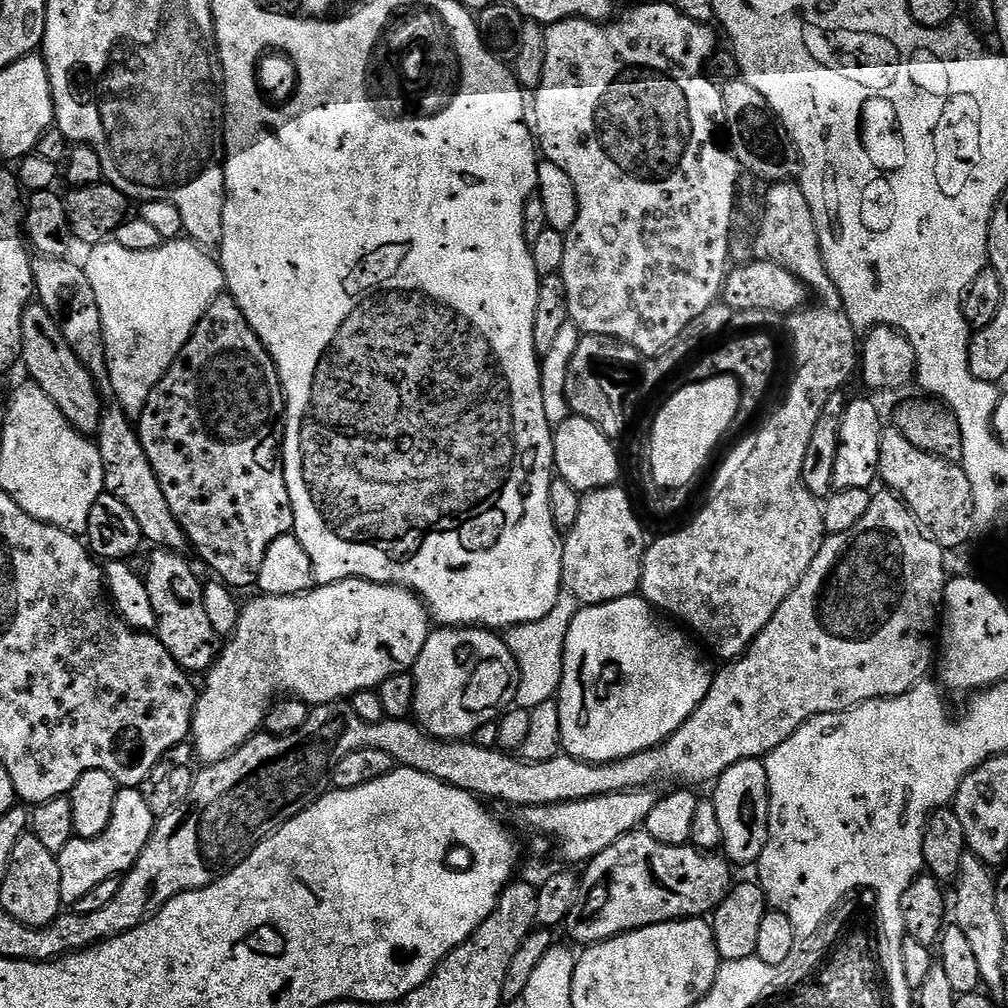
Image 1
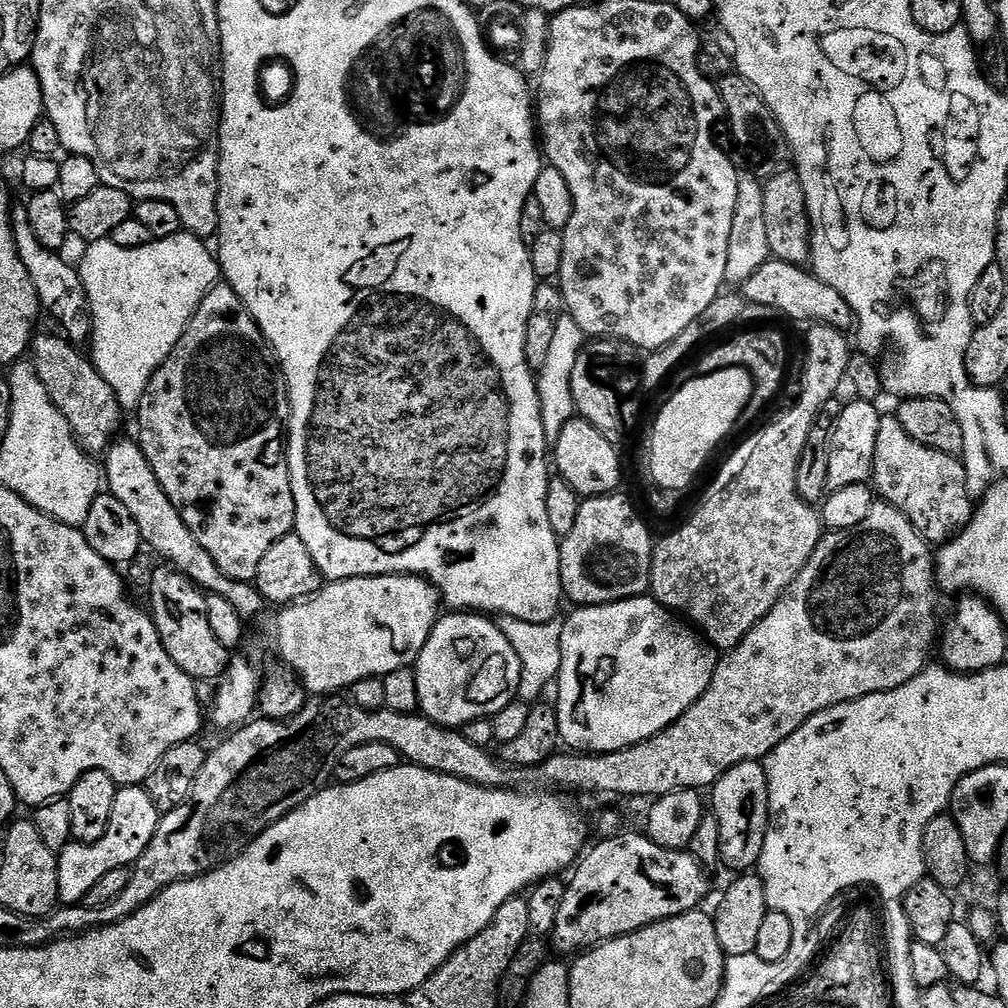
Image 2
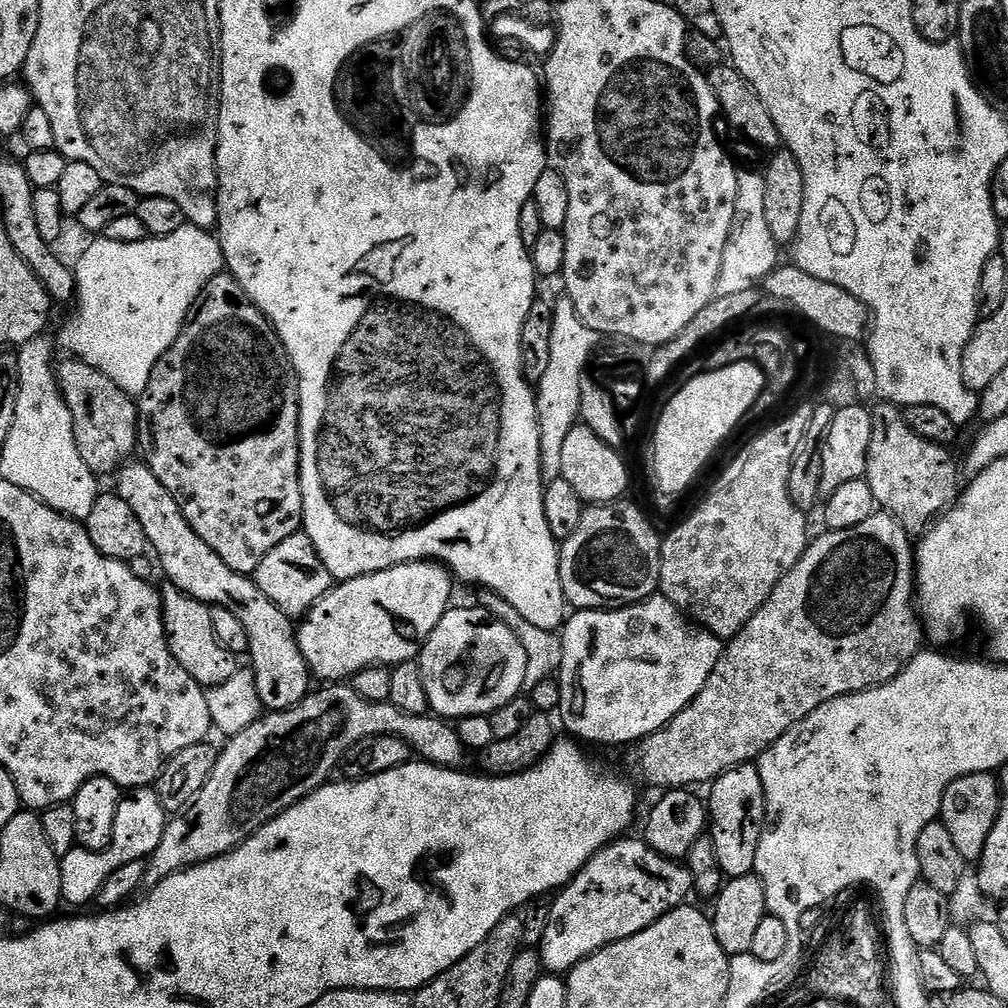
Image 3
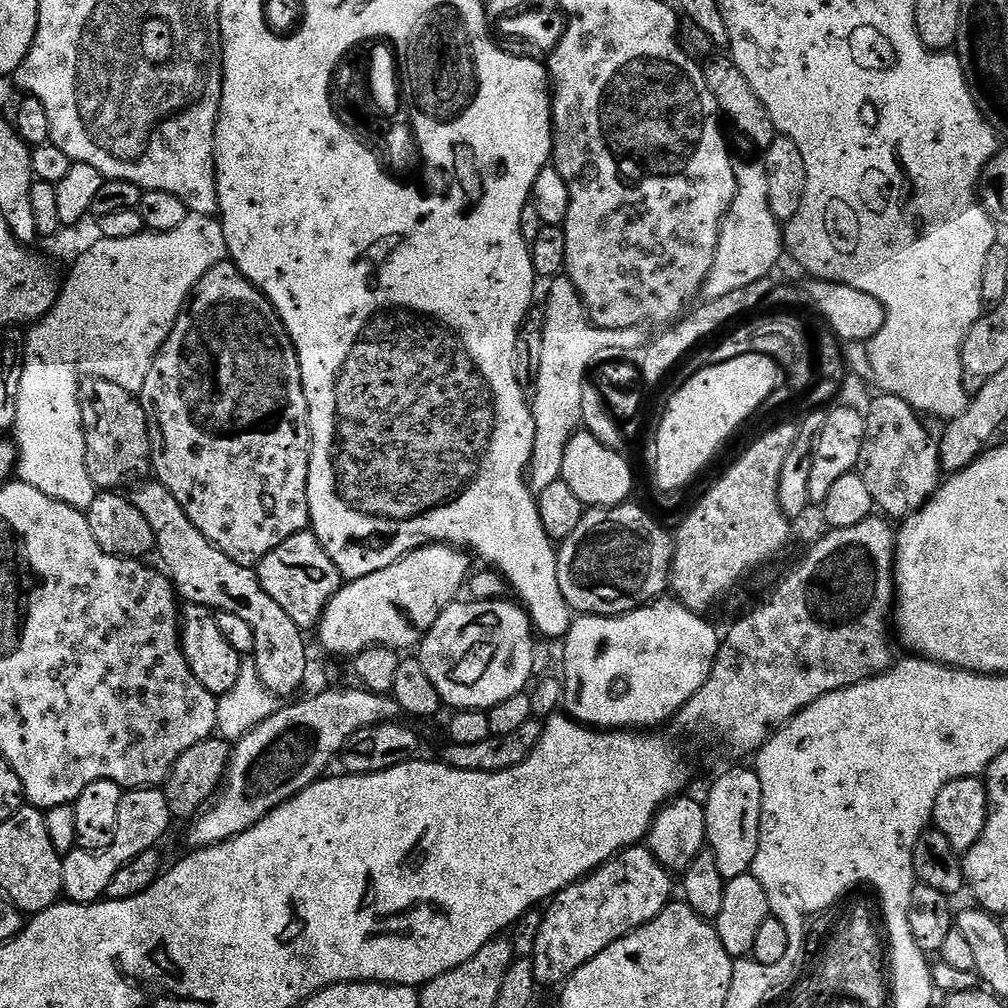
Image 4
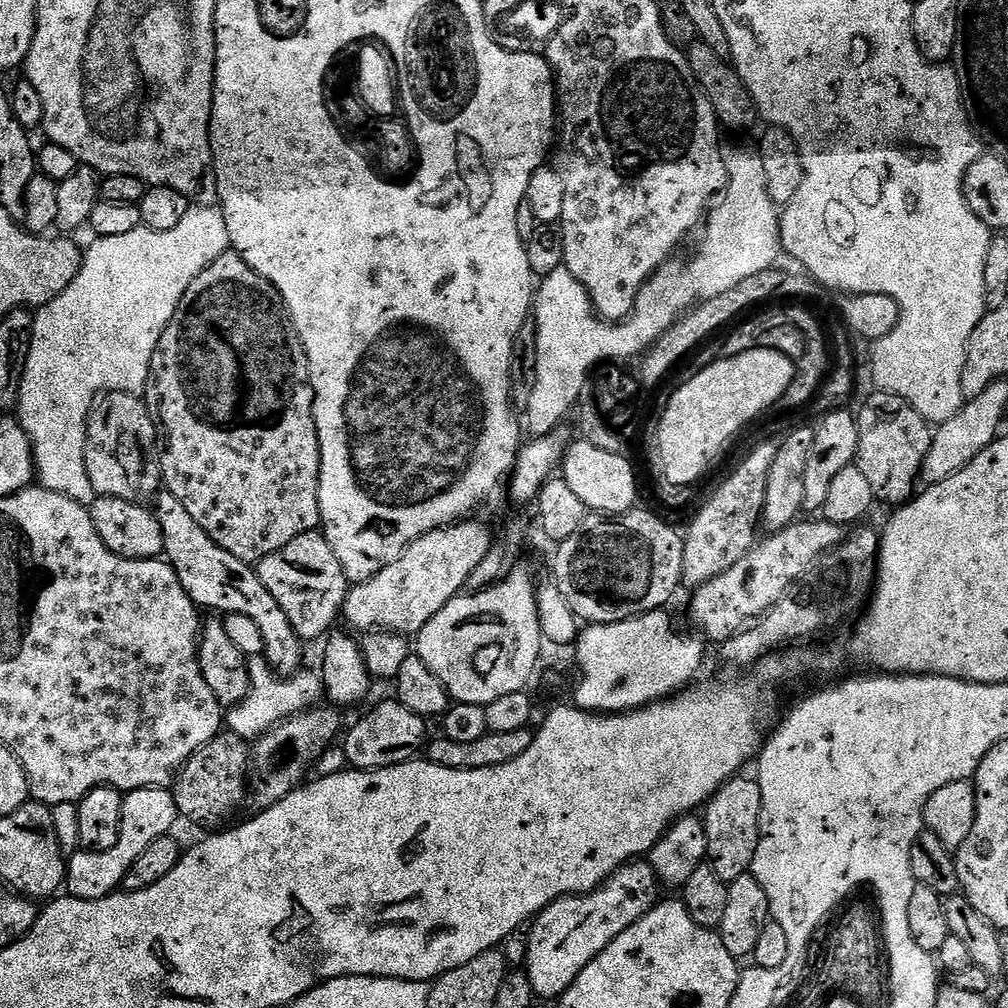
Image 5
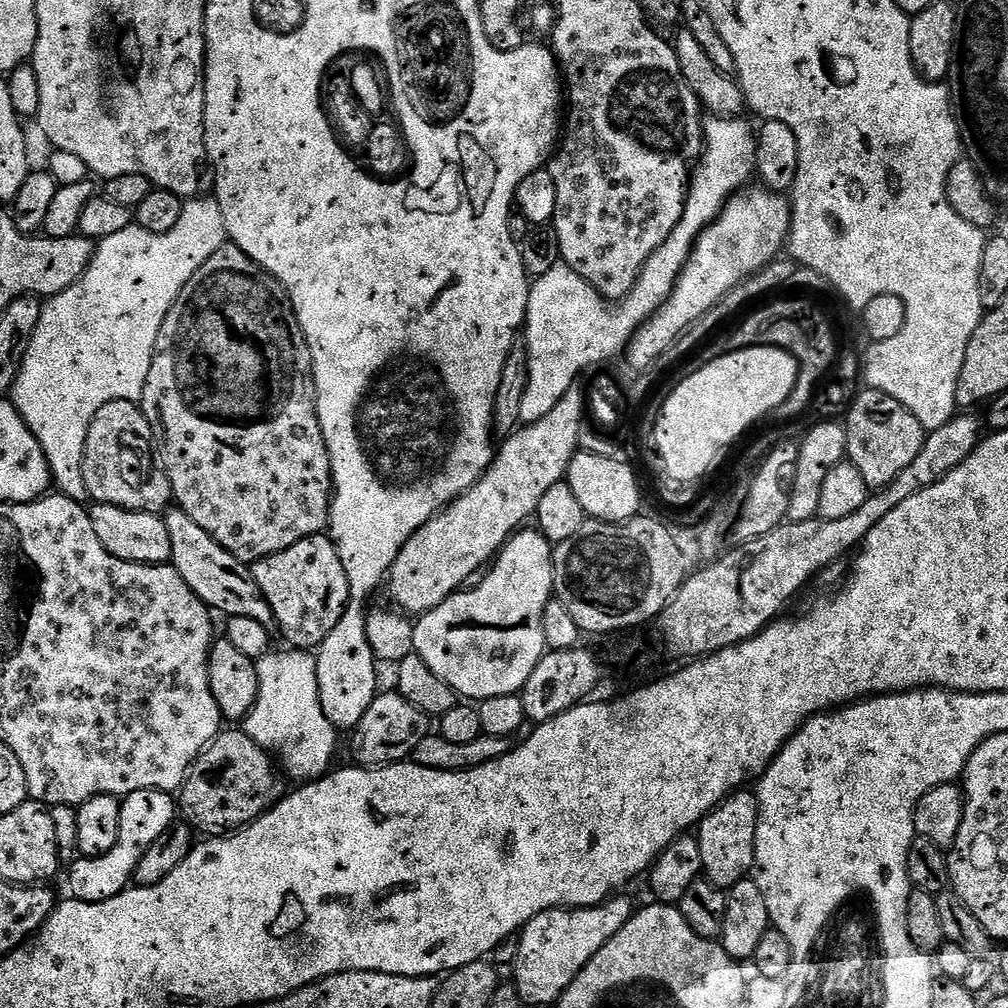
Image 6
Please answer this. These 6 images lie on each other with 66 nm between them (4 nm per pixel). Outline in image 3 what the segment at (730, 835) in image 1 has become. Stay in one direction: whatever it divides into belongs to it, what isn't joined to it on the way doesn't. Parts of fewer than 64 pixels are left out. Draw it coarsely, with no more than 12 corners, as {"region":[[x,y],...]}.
{"region":[[755,763],[723,772],[707,797],[725,877],[751,876],[766,798]]}

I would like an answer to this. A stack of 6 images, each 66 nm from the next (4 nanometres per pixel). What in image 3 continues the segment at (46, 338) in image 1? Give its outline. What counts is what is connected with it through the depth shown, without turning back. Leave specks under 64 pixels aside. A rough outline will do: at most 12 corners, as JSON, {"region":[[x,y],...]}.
{"region":[[67,358],[56,382],[97,477],[133,459],[140,413],[98,369]]}

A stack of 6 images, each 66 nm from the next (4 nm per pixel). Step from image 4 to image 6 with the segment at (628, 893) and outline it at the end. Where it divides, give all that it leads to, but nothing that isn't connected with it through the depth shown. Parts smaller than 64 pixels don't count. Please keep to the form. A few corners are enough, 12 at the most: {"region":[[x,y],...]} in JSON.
{"region":[[628,894],[551,908],[518,936],[525,1005],[555,1005],[630,922]]}

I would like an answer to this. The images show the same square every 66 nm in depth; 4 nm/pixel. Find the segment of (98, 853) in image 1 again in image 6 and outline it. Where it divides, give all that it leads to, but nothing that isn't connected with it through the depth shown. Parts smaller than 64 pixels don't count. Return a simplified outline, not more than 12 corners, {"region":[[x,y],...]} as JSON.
{"region":[[169,793],[122,800],[118,846],[71,861],[71,899],[102,902],[133,883],[177,819]]}

